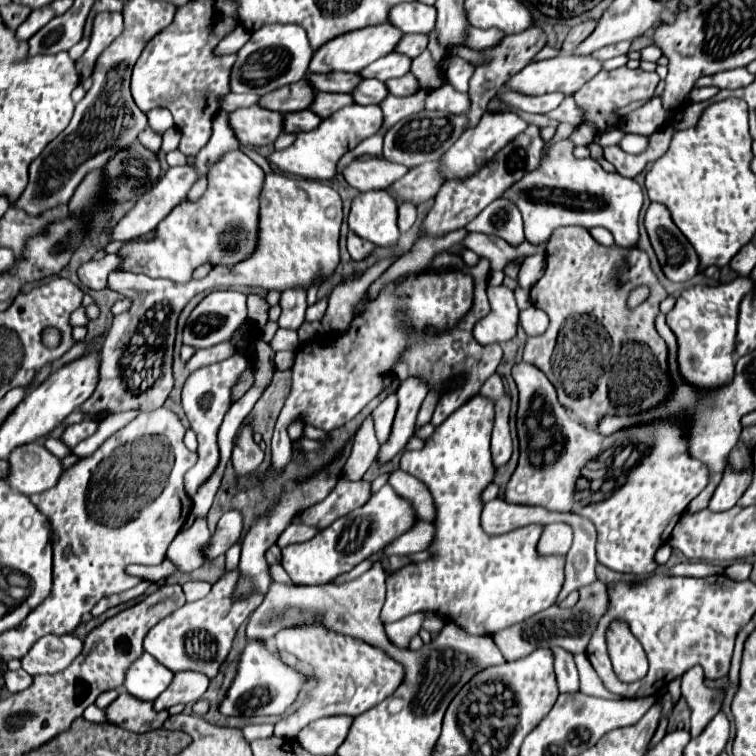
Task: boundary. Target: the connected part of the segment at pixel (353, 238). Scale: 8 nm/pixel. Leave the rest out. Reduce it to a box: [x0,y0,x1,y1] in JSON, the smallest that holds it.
[347,231,375,261]

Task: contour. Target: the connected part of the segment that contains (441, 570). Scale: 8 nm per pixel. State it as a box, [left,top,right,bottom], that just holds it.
[381,395,565,635]

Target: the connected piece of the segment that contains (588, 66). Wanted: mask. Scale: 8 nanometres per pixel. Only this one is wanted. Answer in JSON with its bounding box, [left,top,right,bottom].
[505,53,603,95]

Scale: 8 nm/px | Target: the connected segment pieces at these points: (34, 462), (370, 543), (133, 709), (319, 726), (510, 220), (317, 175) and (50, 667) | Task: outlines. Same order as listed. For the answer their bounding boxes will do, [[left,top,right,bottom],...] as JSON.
[[7,441,63,497],[281,483,417,585],[105,693,169,733],[295,715,353,755],[465,199,525,247],[269,105,383,179],[21,635,81,675]]

